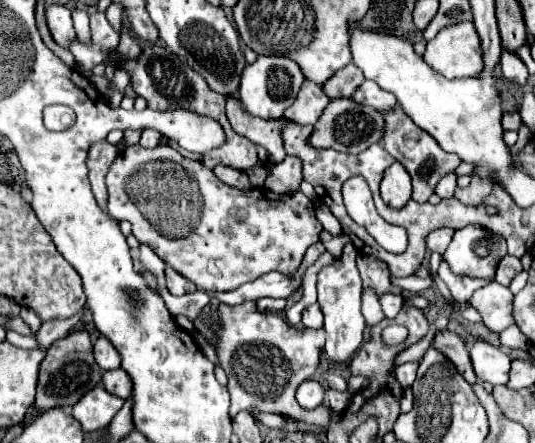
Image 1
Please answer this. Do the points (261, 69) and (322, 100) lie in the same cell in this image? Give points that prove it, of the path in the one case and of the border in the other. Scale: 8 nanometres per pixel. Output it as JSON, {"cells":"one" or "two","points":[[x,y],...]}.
{"cells":"two","points":[[284,119],[284,111],[295,101],[299,88],[306,79]]}

